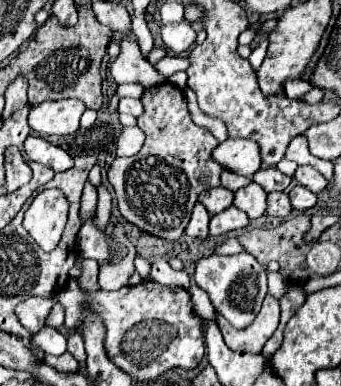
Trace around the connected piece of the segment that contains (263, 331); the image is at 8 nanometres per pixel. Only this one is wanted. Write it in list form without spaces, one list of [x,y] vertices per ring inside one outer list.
[[[267,295],[257,319],[243,331],[235,331],[219,315],[217,315],[217,323],[219,323],[219,329],[221,329],[229,349],[247,351],[247,353],[261,353],[265,341],[275,333],[275,329],[279,325],[279,301],[273,295]]]

